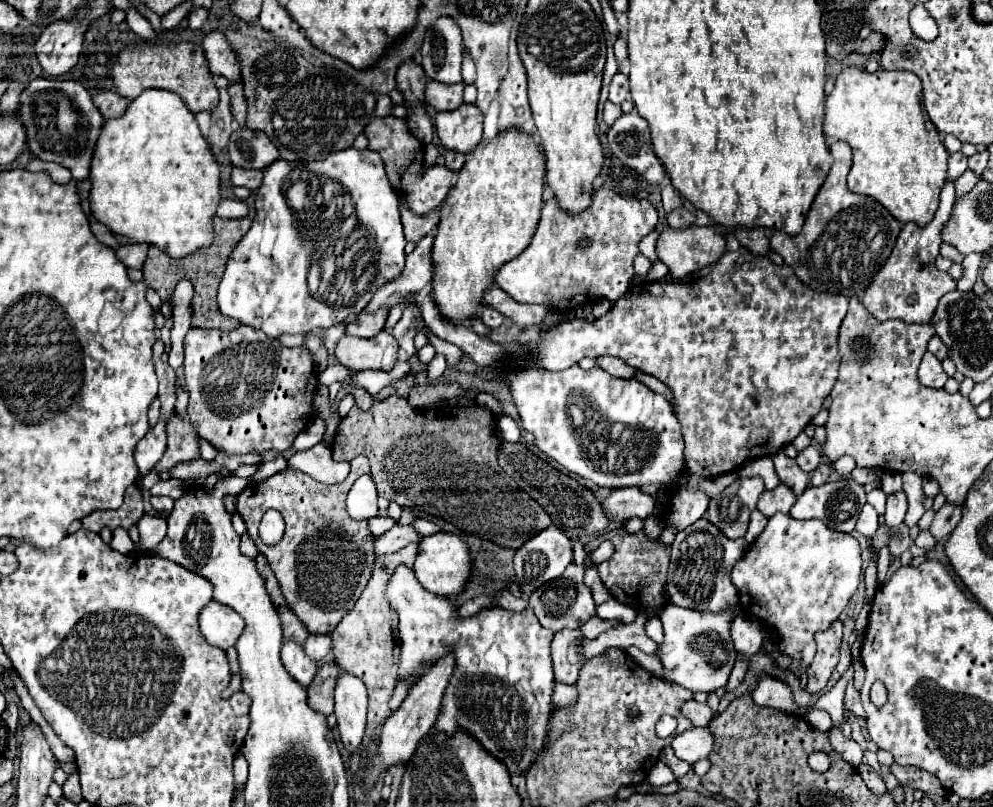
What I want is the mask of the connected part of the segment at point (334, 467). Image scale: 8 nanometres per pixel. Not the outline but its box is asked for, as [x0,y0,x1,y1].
[288,445,350,483]

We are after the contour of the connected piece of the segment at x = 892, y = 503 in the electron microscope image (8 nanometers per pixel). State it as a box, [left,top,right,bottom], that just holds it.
[884,493,908,529]

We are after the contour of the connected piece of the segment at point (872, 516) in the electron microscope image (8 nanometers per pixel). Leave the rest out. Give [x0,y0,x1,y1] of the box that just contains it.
[856,503,878,557]

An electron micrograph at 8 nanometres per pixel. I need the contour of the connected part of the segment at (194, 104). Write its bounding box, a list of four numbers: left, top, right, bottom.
[114,43,218,113]

